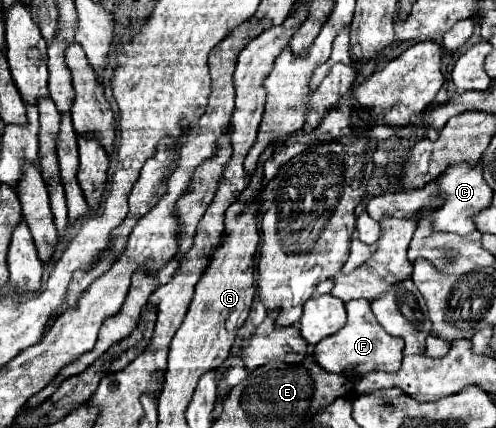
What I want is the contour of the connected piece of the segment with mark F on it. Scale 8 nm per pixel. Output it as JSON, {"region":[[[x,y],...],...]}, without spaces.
{"region":[[[354,299],[346,303],[346,311],[348,311],[346,325],[338,333],[334,333],[330,339],[322,339],[314,347],[316,363],[330,373],[342,373],[342,375],[348,375],[348,373],[366,375],[370,371],[388,371],[388,373],[398,371],[400,361],[404,357],[402,341],[398,341],[398,337],[390,337],[378,325],[370,309],[370,303],[362,299]]]}

